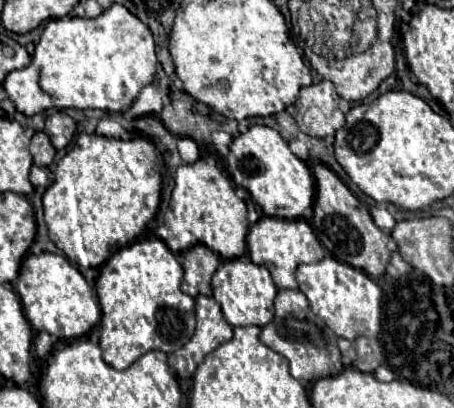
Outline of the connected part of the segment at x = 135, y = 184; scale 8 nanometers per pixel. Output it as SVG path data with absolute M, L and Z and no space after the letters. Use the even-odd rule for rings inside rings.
M81 133L71 151L57 163L55 181L43 195L44 219L49 229L49 239L67 255L73 265L99 267L113 255L115 249L133 243L155 217L159 209L161 183L157 151L149 139L133 137L121 141Z

